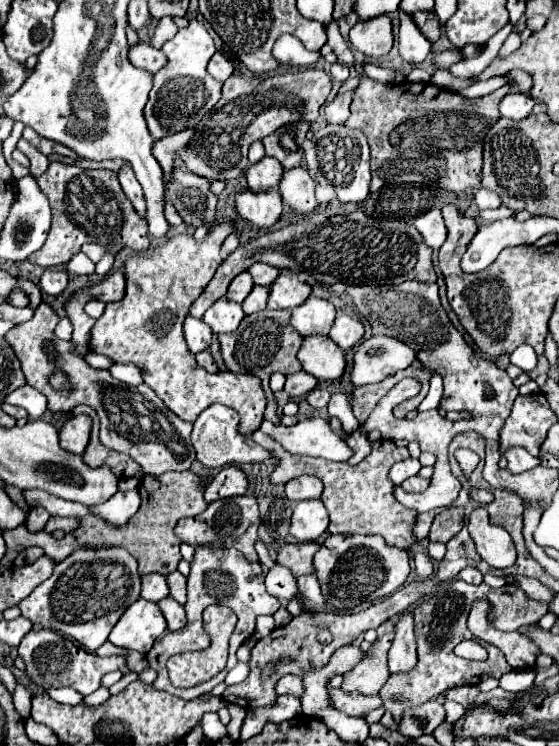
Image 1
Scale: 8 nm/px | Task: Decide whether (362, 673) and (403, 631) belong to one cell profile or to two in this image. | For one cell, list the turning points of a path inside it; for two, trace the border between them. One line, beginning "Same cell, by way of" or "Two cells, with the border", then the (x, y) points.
Two cells, with the border (391, 674), (390, 669), (388, 667), (388, 653), (390, 647), (392, 647), (394, 638), (393, 633)

